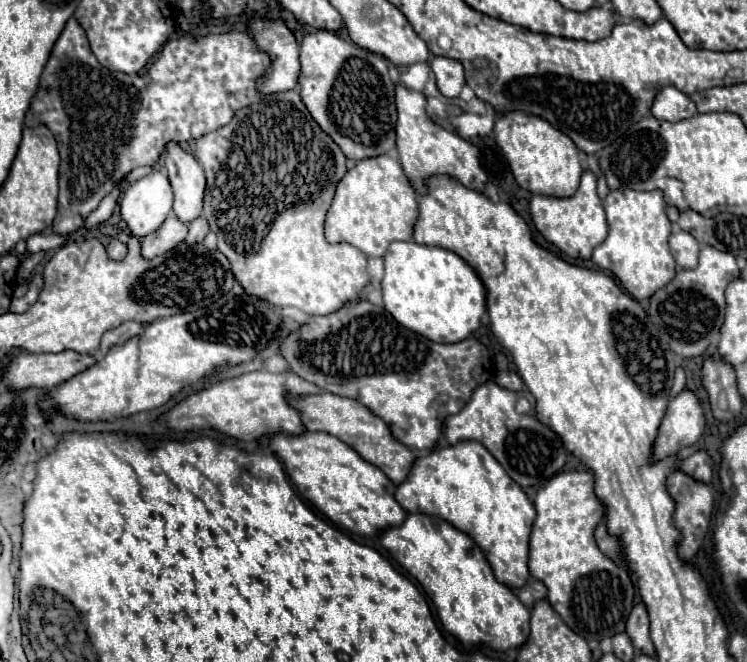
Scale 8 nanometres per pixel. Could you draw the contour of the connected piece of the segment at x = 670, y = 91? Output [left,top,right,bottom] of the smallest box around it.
[651,87,695,121]

